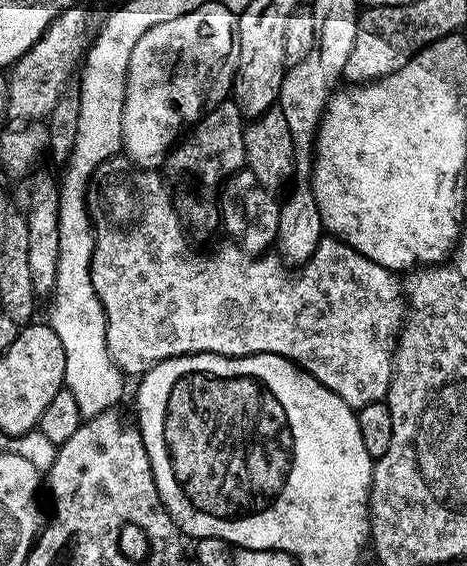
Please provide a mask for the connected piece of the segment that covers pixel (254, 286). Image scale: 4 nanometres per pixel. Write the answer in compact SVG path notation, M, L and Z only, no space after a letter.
M328 235L324 240L318 243L318 247L306 264L299 266L297 277L288 277L290 273L289 266L285 265L276 255L253 255L244 252L239 244L227 243L228 245L220 245L213 253L204 253L194 263L182 263L180 269L184 273L184 277L190 277L184 281L184 291L182 295L182 303L188 303L193 300L196 291L196 321L184 322L184 319L177 320L174 330L176 343L172 343L170 347L162 349L162 353L156 349L152 357L160 360L160 355L169 353L172 357L185 357L191 353L217 353L223 357L245 357L246 355L254 355L255 353L273 353L274 355L282 355L287 361L293 361L300 368L304 369L314 379L318 379L318 383L322 383L330 391L334 391L334 395L338 395L338 399L342 399L348 406L359 411L363 405L369 405L375 401L384 401L388 395L388 383L392 378L392 355L396 348L396 338L400 336L400 330L404 328L404 319L406 316L406 298L402 288L402 281L393 270L382 267L378 263L374 263L370 259L366 259L358 251L354 251L344 241L338 241L335 237Z

